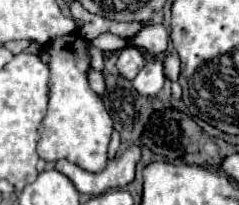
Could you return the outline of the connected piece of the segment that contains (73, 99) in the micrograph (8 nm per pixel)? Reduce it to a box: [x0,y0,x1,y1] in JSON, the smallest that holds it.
[36,35,112,173]

